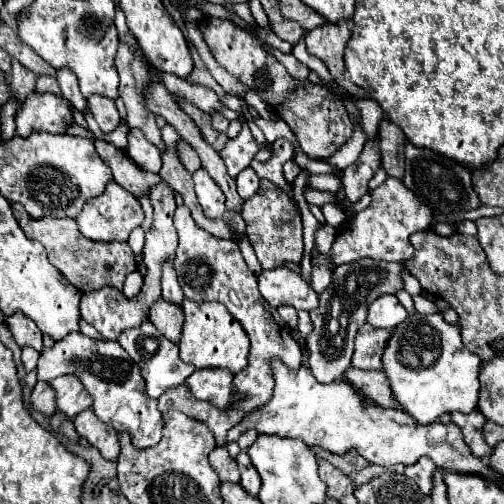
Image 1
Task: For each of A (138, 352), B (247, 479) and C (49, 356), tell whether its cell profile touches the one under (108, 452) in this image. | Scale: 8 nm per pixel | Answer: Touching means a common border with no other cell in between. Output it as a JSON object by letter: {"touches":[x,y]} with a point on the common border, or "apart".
{"A":"apart","B":"apart","C":{"touches":[103,421]}}

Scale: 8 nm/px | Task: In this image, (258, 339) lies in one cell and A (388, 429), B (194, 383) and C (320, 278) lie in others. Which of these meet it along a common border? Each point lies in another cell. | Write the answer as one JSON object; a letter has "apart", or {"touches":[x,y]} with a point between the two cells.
{"A":{"touches":[273,381]},"B":{"touches":[233,391]},"C":"apart"}

